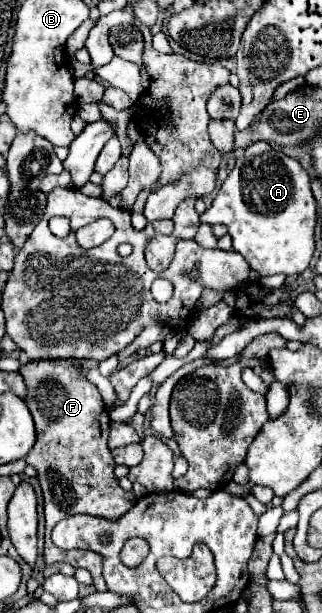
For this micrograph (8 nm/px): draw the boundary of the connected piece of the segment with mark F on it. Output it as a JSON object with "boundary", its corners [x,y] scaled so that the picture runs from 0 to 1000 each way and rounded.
{"boundary":[[[227,584],[96,587],[96,591],[84,591],[78,597],[59,600],[59,610],[71,613],[78,630],[84,630],[78,659],[96,672],[96,679],[109,685],[109,698],[115,698],[115,721],[96,731],[96,737],[84,741],[78,754],[90,760],[115,763],[121,790],[127,790],[134,809],[140,809],[140,900],[134,900],[140,917],[146,920],[208,917],[233,927],[270,927],[289,940],[289,953],[295,953],[301,966],[326,966],[332,956],[326,956],[326,946],[314,940],[314,930],[320,930],[314,904],[301,904],[289,897],[186,896],[158,884],[158,865],[183,848],[214,845],[227,838],[283,838],[283,842],[307,842],[307,845],[326,845],[326,848],[363,848],[370,838],[388,838],[425,816],[413,803],[388,803],[382,796],[370,796],[363,780],[351,773],[357,754],[351,754],[351,744],[345,744],[339,728],[332,728],[339,692],[345,692],[332,666],[326,666],[326,659],[307,646],[301,630],[270,620],[252,594],[233,594]]]}

